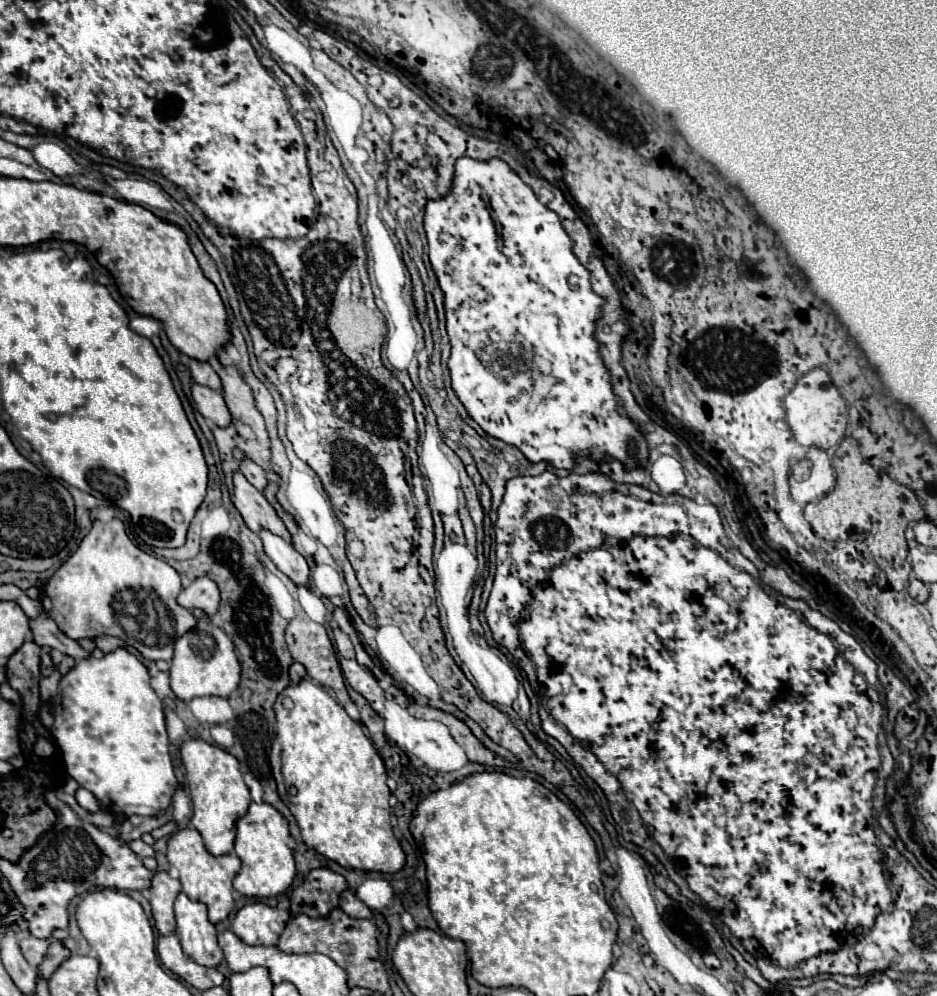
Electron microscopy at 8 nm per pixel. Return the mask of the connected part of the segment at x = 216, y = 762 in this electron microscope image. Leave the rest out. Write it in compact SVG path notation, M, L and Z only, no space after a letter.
M188 740L180 748L186 766L186 778L192 798L192 826L200 832L206 848L214 856L230 854L234 850L236 822L250 806L250 792L240 774L240 764L226 750L204 740Z

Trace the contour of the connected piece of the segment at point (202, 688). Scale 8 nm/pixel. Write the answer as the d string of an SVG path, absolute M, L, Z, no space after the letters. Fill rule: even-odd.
M194 610L198 618L196 630L186 632L174 646L174 658L170 662L170 688L182 702L190 702L196 696L222 696L228 698L240 682L240 664L234 654L234 644L228 634L216 628L200 610ZM204 634L210 634L214 642L200 642Z

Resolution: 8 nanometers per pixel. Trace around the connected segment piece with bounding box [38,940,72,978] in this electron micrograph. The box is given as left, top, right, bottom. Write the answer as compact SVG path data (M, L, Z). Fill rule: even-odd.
M54 942L54 944L50 944L50 948L48 948L48 952L46 952L46 958L44 958L44 962L42 962L42 966L38 968L38 974L42 974L42 978L50 978L52 976L52 972L70 956L72 952L62 944L62 942Z

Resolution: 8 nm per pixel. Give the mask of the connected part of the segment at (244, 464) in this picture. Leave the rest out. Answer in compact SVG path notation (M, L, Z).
M242 458L240 460L240 472L246 476L246 480L252 484L252 486L256 486L260 492L264 492L264 486L266 486L266 476L264 476L264 472L262 472L262 468L258 466L258 464L254 464L250 458Z

